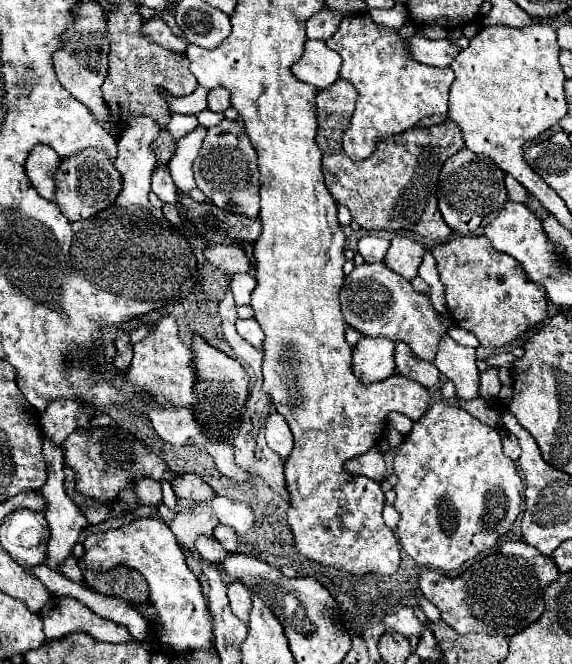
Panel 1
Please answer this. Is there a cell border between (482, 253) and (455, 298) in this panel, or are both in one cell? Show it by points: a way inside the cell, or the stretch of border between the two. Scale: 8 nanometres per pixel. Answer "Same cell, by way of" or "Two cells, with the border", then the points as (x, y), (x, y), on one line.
Same cell, by way of (484, 265)

